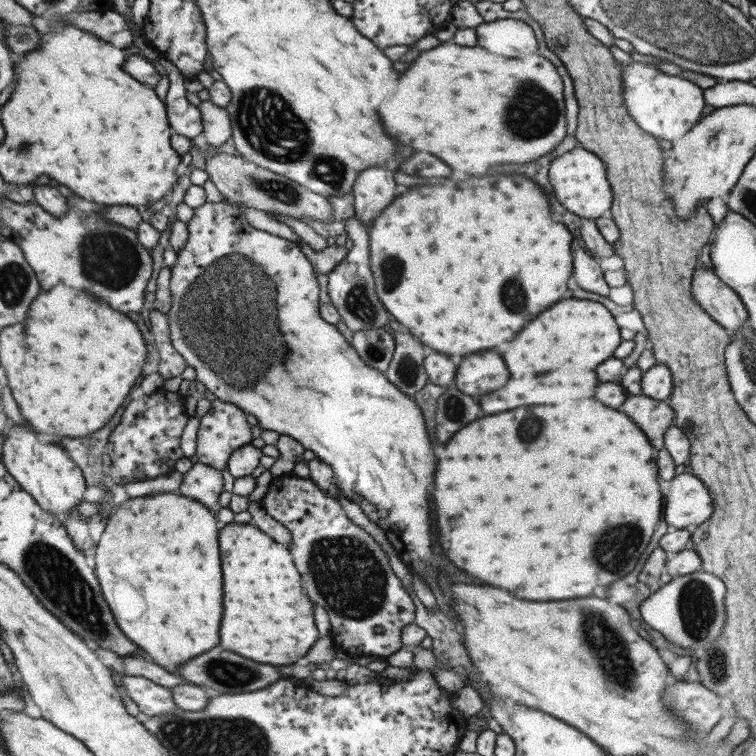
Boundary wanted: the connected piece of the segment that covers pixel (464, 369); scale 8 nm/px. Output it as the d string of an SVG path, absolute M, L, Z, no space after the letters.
M490 350L480 352L476 356L466 356L464 360L462 358L464 356L457 359L458 370L456 378L454 378L454 386L468 396L478 397L492 392L490 390L490 380L496 378L496 376L502 376L504 384L510 378L502 356L498 356L498 354L490 352Z

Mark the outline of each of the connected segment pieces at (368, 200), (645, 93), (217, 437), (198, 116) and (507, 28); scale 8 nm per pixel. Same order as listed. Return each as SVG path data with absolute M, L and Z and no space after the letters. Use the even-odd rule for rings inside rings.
M366 168L358 174L352 193L354 195L355 217L364 227L371 228L386 206L398 196L398 184L392 172L384 168Z
M634 61L626 66L620 63L620 67L624 81L624 103L628 107L628 113L642 130L654 138L677 143L700 120L707 104L702 95L703 90L693 82L684 80L679 75L668 76L642 62Z
M218 398L212 403L212 408L200 418L200 425L197 430L196 458L202 464L208 464L216 470L226 470L232 452L250 445L253 440L251 425L246 421L246 414L235 404L220 401Z
M163 56L156 63L169 78L169 90L166 96L166 113L168 123L174 133L182 134L191 140L200 139L202 135L202 113L197 106L186 99L187 90L184 88L186 76Z
M518 19L483 24L477 28L477 37L478 45L507 57L521 58L528 54L538 54L534 30Z

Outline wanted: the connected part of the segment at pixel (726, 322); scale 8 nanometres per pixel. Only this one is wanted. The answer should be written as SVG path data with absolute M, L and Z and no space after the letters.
M699 267L691 282L692 297L728 332L735 333L748 323L746 305L727 284L715 276L712 270Z

